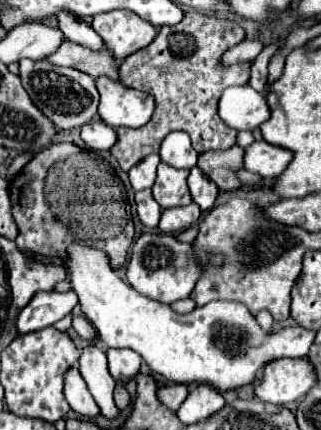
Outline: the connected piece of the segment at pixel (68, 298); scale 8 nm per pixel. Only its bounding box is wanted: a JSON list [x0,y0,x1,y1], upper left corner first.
[18,292,78,334]

